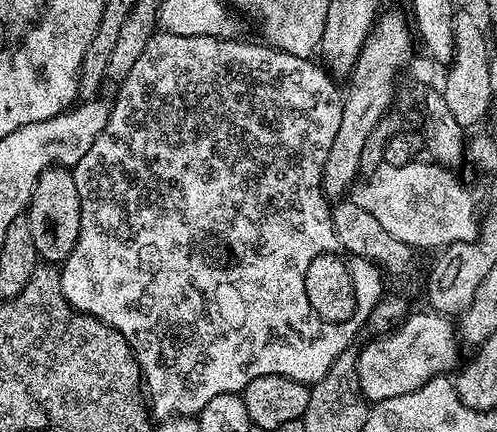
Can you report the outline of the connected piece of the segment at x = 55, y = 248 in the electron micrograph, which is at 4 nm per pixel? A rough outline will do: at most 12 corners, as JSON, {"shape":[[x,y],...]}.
{"shape":[[47,167],[25,218],[40,260],[62,265],[81,229],[74,170]]}

